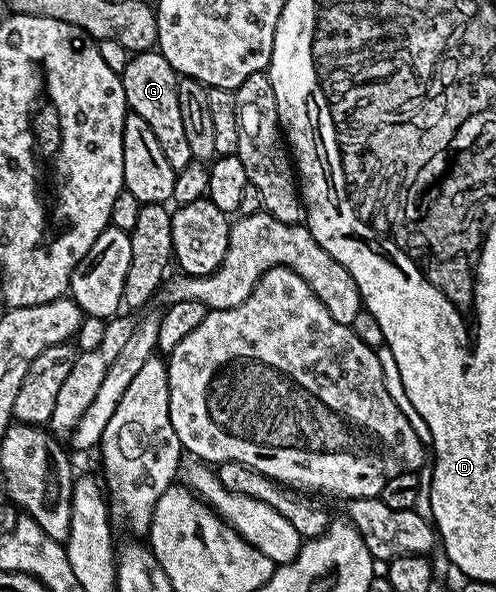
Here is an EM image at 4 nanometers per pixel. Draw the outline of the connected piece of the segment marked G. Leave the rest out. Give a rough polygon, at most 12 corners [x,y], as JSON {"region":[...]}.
{"region":[[161,52],[133,53],[127,109],[148,122],[175,173],[194,160],[178,73]]}

